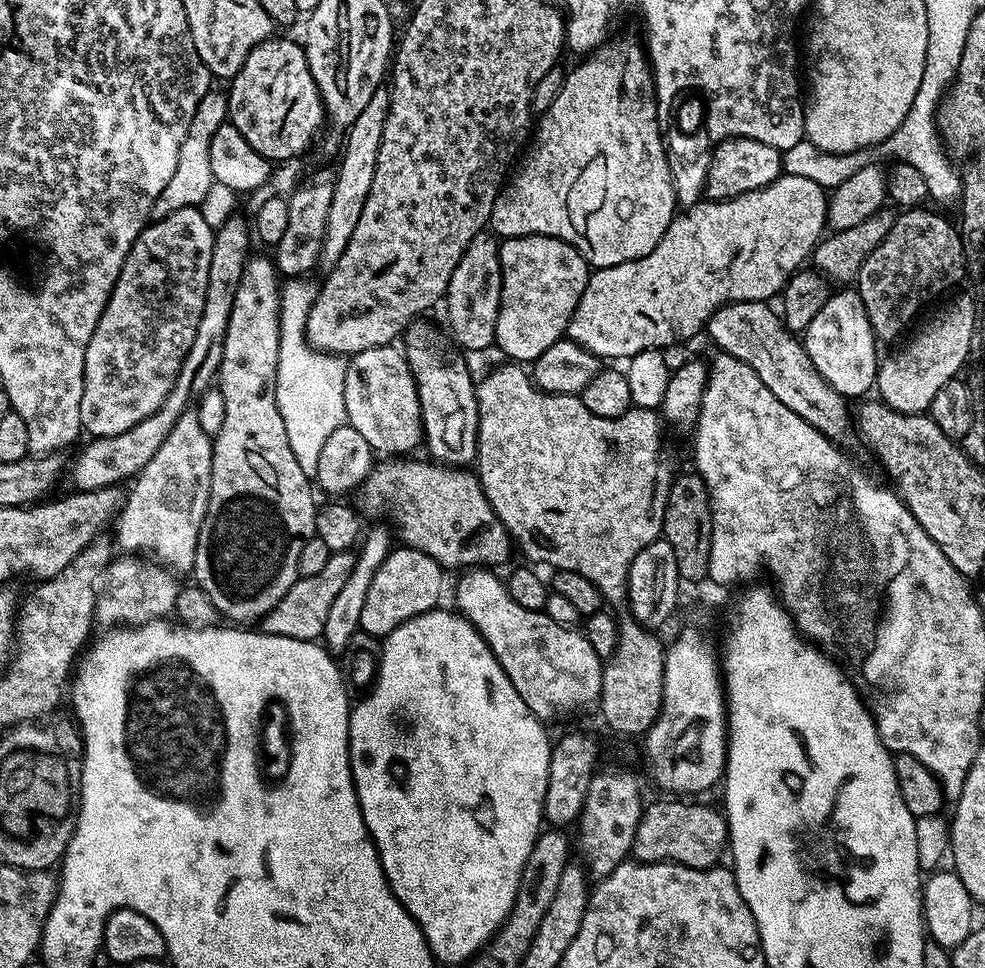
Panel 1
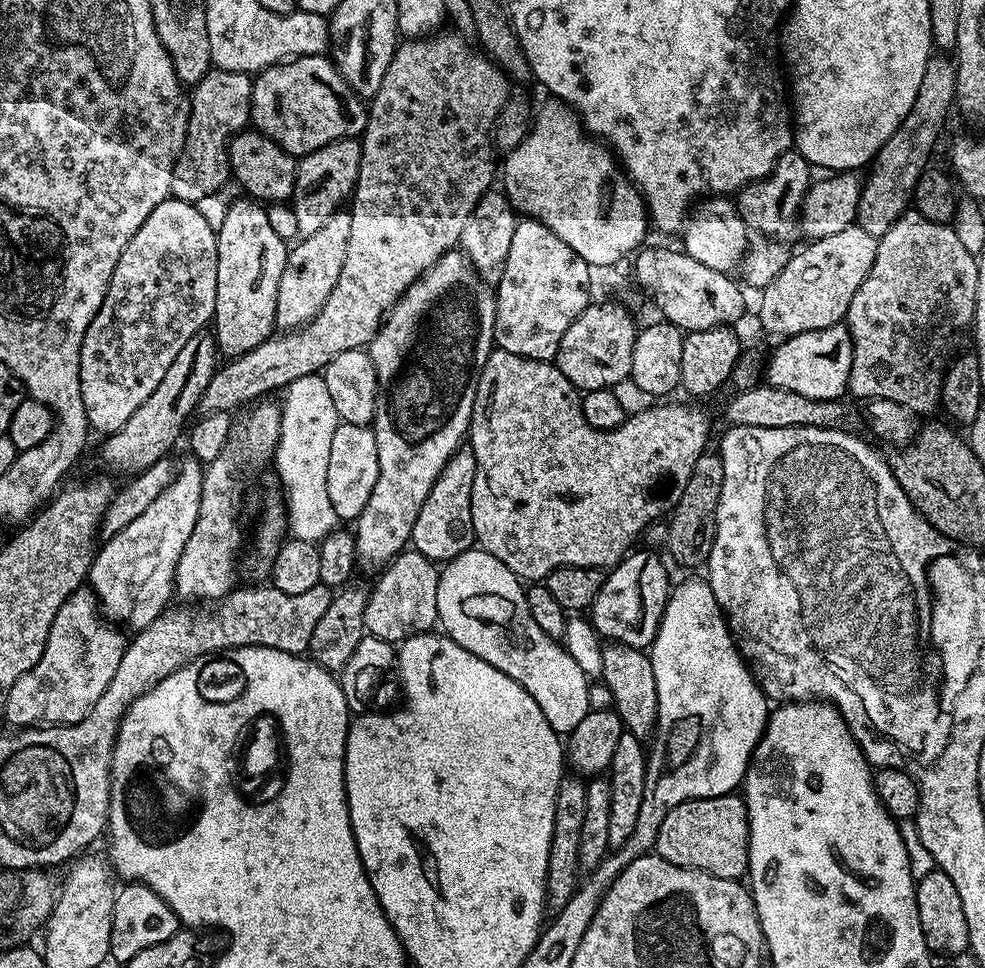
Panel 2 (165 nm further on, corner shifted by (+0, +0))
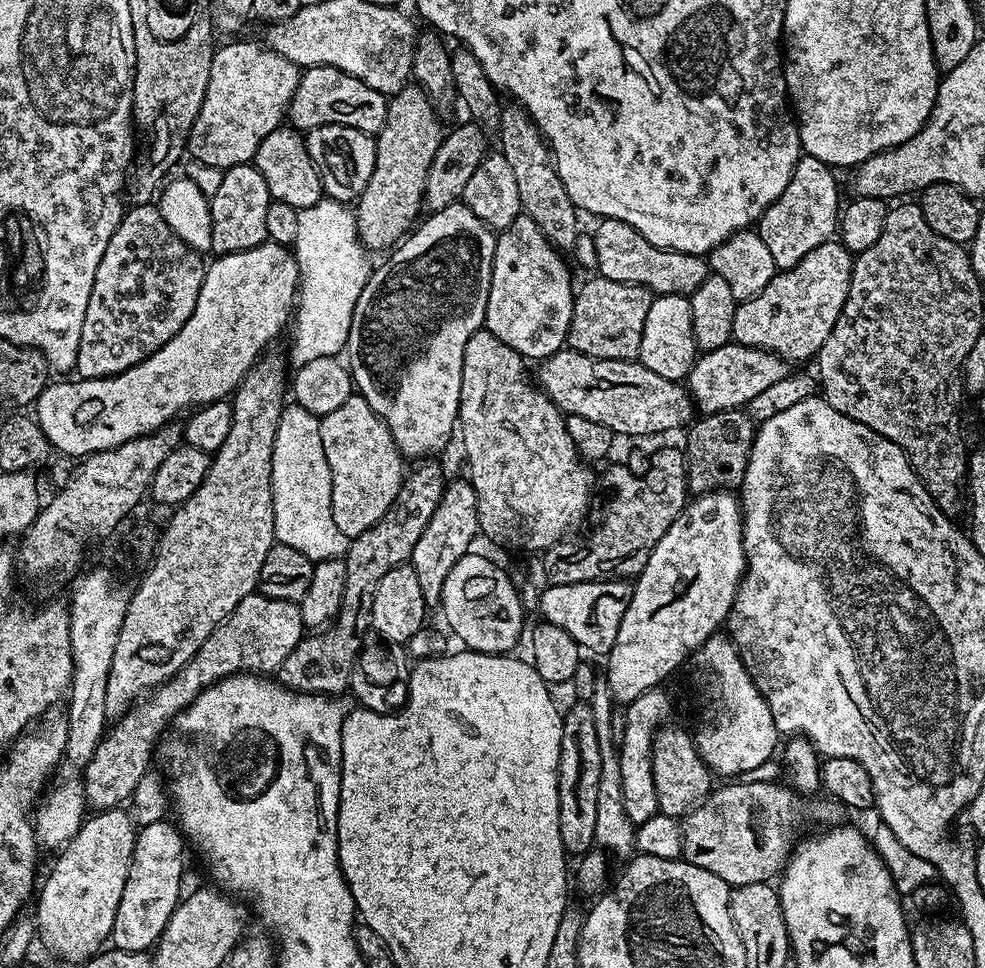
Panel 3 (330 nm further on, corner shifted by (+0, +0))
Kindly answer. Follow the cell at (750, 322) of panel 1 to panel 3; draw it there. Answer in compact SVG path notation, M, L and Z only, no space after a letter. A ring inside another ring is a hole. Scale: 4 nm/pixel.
M601 219L596 228L596 237L592 244L596 247L596 269L599 275L610 278L614 282L627 284L643 284L656 296L678 294L688 296L710 275L710 269L705 257L686 254L685 252L671 252L665 248L654 246L621 220Z

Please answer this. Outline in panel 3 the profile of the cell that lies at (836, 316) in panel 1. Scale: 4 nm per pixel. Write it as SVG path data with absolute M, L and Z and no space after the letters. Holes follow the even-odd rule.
M730 342L726 346L718 346L718 350L713 352L697 355L696 363L687 374L686 387L692 395L693 405L701 413L725 412L731 408L743 409L762 390L782 381L789 373L789 361L783 360L775 352Z

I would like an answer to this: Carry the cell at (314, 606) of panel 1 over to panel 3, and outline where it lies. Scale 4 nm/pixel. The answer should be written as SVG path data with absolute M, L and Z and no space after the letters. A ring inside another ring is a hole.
M259 594L242 598L232 613L210 633L206 642L202 642L188 665L151 693L152 701L148 708L137 707L125 712L105 731L82 773L85 801L91 807L93 804L96 810L118 808L130 801L139 780L149 771L148 763L154 760L158 741L165 735L166 729L160 723L167 716L168 719L175 717L203 688L227 676L275 673L282 662L286 662L286 654L290 654L305 635L297 601L271 600Z

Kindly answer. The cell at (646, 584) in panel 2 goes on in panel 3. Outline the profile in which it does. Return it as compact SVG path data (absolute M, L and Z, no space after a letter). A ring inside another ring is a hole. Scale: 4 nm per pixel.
M624 578L602 579L578 582L577 585L548 586L541 594L538 607L543 619L554 626L562 626L579 644L581 649L606 654L618 638L618 626L622 626L622 616L630 606L633 585Z

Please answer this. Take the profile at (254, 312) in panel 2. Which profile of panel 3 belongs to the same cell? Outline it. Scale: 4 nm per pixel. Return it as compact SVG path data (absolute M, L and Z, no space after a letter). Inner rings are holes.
M255 163L239 164L223 169L224 177L218 192L210 198L212 206L212 246L213 253L225 256L231 252L241 252L268 240L266 234L266 206L273 198L266 186L266 178L258 174Z

